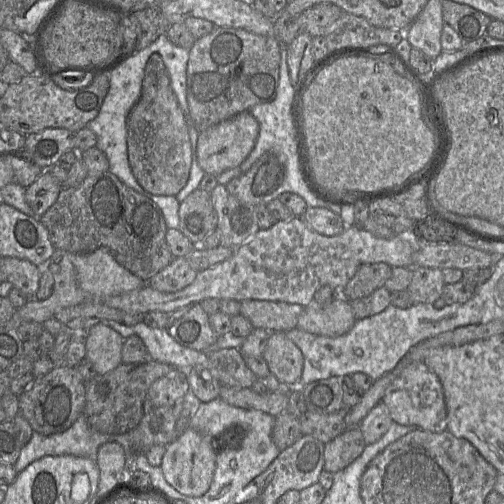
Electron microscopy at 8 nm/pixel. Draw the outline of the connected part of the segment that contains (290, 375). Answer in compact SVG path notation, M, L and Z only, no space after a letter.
M285 332L271 333L262 357L271 374L280 382L292 387L298 385L303 372L304 356L298 346L286 337Z

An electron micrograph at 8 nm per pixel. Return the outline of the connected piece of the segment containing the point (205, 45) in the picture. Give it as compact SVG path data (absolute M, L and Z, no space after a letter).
M215 26L209 34L196 39L189 51L186 96L189 115L198 131L275 99L281 61L281 43L275 36L262 36L242 28Z

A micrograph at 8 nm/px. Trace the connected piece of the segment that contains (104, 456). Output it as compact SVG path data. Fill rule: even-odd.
M115 441L107 442L99 448L96 463L99 468L96 497L99 497L123 482L126 451L121 444Z

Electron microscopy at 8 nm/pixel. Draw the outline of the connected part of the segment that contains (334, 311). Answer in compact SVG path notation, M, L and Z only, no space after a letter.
M339 297L327 307L312 304L304 307L296 328L315 335L335 338L349 332L356 320L350 302Z

